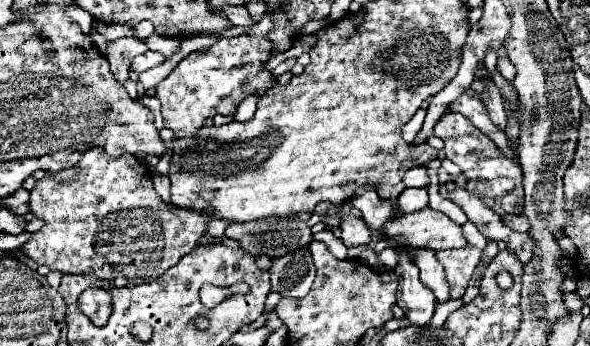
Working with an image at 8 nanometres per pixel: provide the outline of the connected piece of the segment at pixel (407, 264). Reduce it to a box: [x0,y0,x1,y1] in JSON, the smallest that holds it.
[394,248,436,326]

